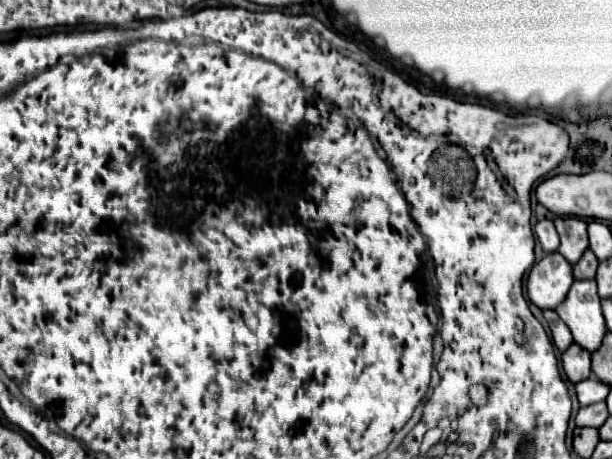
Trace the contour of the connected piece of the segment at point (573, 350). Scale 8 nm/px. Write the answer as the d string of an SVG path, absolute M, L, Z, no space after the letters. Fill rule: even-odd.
M572 344L564 354L562 354L562 368L564 374L570 382L582 382L590 378L590 352L586 352L582 346Z

